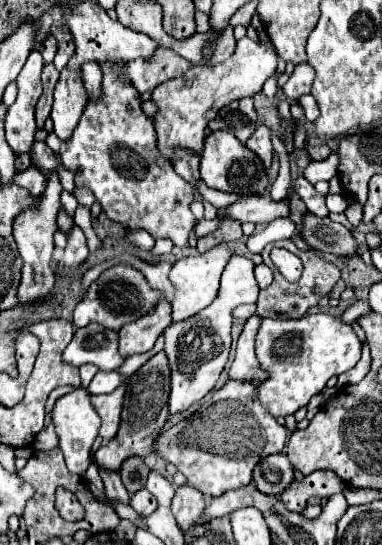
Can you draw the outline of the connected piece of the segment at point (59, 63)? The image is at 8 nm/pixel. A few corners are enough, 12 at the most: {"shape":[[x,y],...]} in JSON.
{"shape":[[66,24],[52,27],[58,41],[54,66],[62,70],[74,54],[71,32]]}

